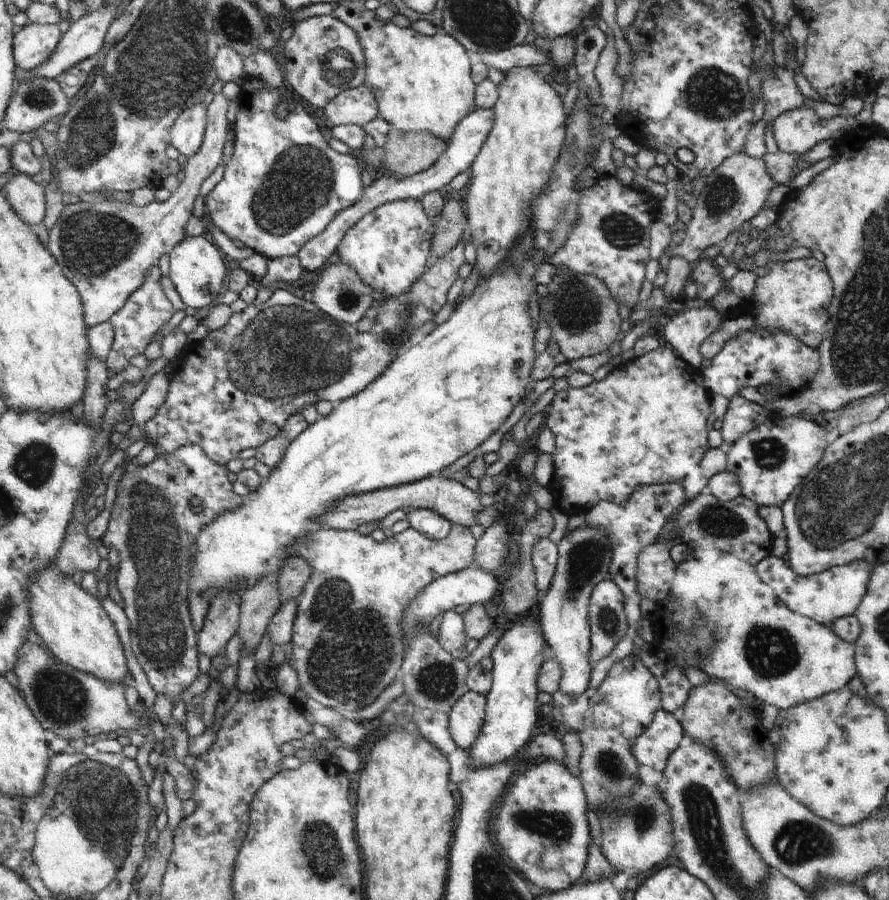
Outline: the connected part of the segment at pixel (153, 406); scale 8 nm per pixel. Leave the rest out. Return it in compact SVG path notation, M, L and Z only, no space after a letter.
M160 371L152 376L147 387L141 395L134 399L132 406L135 425L142 426L158 412L158 408L166 402L169 380Z

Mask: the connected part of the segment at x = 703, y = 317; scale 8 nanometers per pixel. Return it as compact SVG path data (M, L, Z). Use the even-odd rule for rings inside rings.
M698 305L680 314L669 316L662 334L676 354L694 368L700 369L703 360L700 356L700 344L714 334L722 321L729 316L716 309Z

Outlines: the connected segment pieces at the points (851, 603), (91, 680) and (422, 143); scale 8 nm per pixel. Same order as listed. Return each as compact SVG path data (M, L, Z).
M770 553L755 567L760 580L772 588L774 594L784 603L784 606L802 616L811 618L824 626L834 620L853 615L860 606L867 591L867 582L871 573L867 563L855 562L849 565L835 566L814 576L804 577L795 573L787 564L786 559L778 558Z
M28 640L22 644L16 654L16 666L13 670L18 676L19 691L26 701L30 712L48 730L50 736L64 738L68 742L110 734L118 728L144 732L144 721L140 721L136 712L131 710L124 698L123 684L104 682L86 672L80 672L58 658L50 656L48 650Z
M393 127L383 146L386 152L383 171L401 178L414 176L432 168L444 154L446 146L447 143L432 132L402 132Z

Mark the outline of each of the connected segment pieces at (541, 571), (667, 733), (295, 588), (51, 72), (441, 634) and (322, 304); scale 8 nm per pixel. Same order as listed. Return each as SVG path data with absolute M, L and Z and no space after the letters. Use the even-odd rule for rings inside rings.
M540 538L532 548L536 588L540 595L548 592L552 578L556 574L559 552L557 546L548 538Z
M661 708L648 728L632 742L632 754L640 764L664 772L668 758L685 740L681 721Z
M295 554L286 560L286 564L280 568L278 574L278 590L280 590L280 602L295 599L304 588L308 578L312 574L310 564Z
M106 4L104 8L76 20L76 22L71 22L70 27L64 33L62 33L60 42L55 48L55 51L51 54L51 57L40 65L39 68L34 68L34 70L28 70L21 72L18 78L20 80L30 80L30 78L49 78L50 80L56 80L59 74L74 68L76 64L80 64L82 60L87 58L92 58L96 56L102 47L104 46L105 36L108 32L108 27L112 24L116 15L119 13L119 8L116 4Z
M452 609L446 611L442 620L440 620L440 627L436 634L438 644L457 658L458 660L466 660L469 655L466 650L466 642L469 640L466 636L464 622L462 615L456 613Z
M336 259L321 271L318 271L320 278L315 282L314 291L312 292L312 303L314 303L322 312L332 316L339 323L350 324L350 326L358 324L364 316L368 314L368 308L372 306L378 297L372 288L360 280L360 276L356 274L356 270L338 262Z

